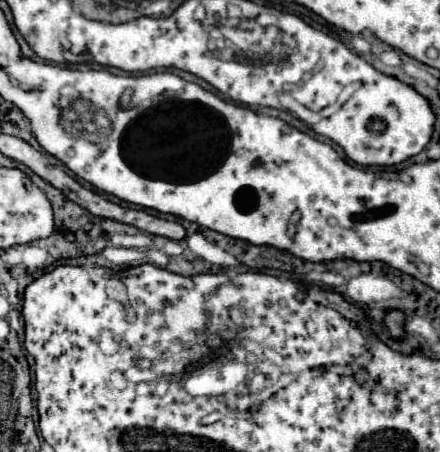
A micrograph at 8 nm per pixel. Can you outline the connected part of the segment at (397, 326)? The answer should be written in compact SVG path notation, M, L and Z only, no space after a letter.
M390 310L390 312L386 314L386 318L384 318L384 324L386 324L388 332L392 334L392 338L400 338L400 336L405 336L405 315L402 314L400 310Z

